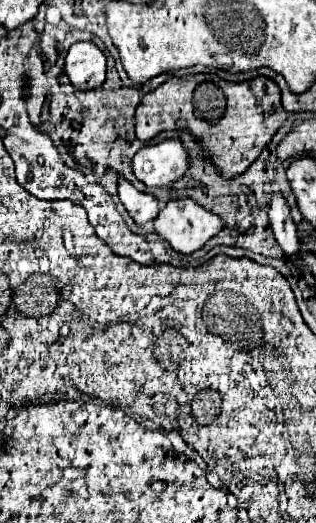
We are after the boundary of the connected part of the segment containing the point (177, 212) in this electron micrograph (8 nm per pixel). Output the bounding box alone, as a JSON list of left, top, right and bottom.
[154,198,224,254]

